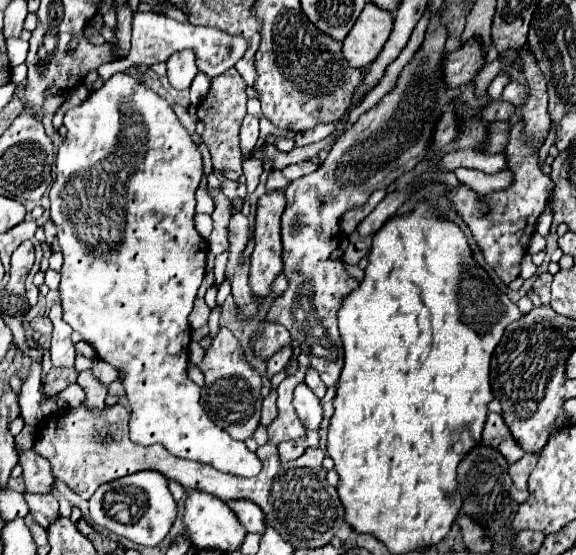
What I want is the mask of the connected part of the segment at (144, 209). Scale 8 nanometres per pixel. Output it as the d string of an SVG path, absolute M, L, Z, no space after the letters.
M117 72L113 74L99 90L91 92L89 98L67 110L65 118L63 118L63 126L67 128L67 136L63 138L59 150L57 150L57 178L51 186L49 198L51 198L51 220L57 226L57 240L61 244L61 252L63 252L63 268L61 268L61 302L63 302L63 320L69 322L69 326L79 332L99 354L101 360L109 362L111 366L115 366L119 370L119 374L123 374L123 386L127 392L127 400L131 404L131 422L129 422L129 430L131 430L131 440L143 446L149 444L163 444L171 454L179 456L179 458L189 458L189 460L197 460L203 464L209 464L221 472L229 472L235 476L257 476L261 472L261 460L257 458L255 452L251 452L243 442L233 440L225 430L221 430L219 426L215 426L205 410L199 404L199 392L201 388L197 384L193 384L187 378L187 364L189 364L189 342L191 342L191 326L187 322L187 316L193 310L193 302L197 298L197 290L205 278L205 258L207 258L207 242L201 238L201 234L195 230L195 190L199 188L201 176L203 176L203 160L201 160L201 152L197 150L197 146L193 144L189 132L181 126L181 122L177 120L175 112L171 110L171 104L161 98L159 94L155 94L151 88L141 86L139 80L135 80L131 74L125 72Z

